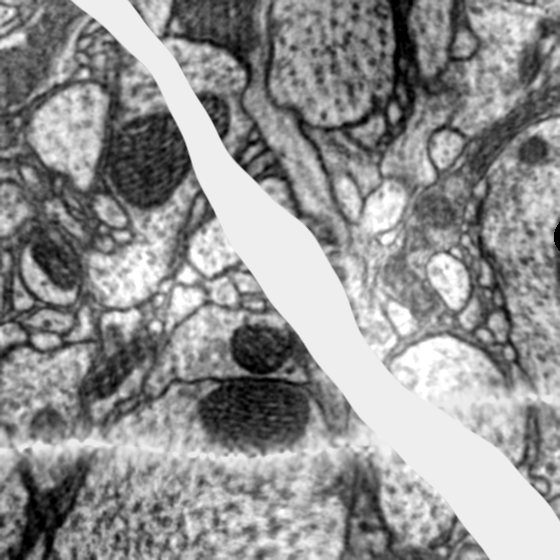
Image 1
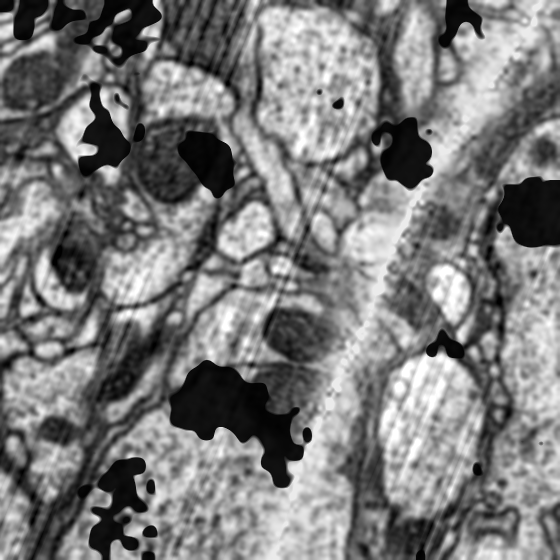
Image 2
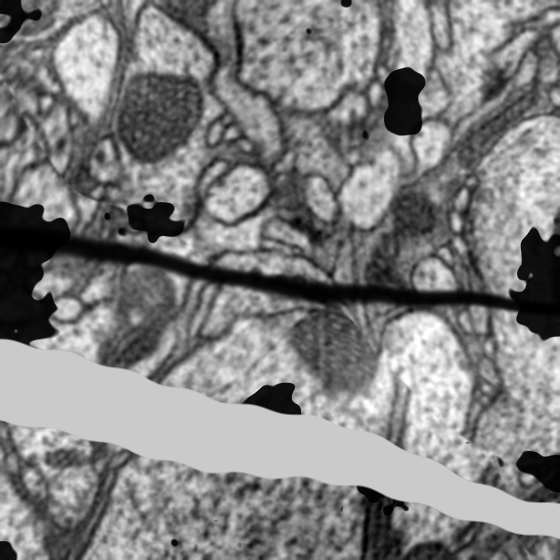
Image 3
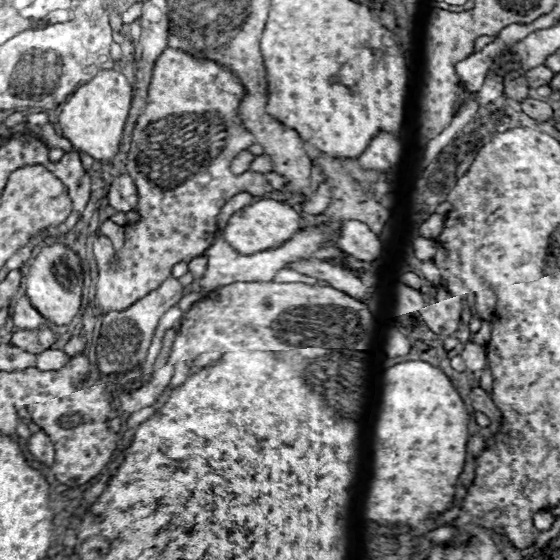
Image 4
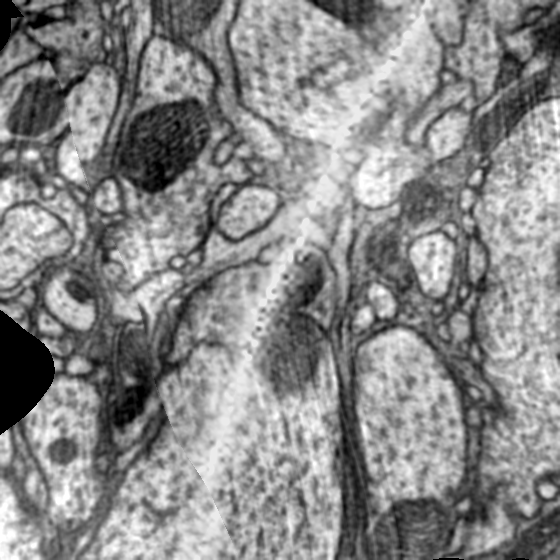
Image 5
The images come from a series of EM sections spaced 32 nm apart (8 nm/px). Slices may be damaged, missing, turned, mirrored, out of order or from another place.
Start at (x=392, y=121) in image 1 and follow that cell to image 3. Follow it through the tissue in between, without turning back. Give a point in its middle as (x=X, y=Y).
(x=375, y=94)

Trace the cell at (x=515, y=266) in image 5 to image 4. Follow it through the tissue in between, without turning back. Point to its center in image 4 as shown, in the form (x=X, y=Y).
(x=532, y=228)

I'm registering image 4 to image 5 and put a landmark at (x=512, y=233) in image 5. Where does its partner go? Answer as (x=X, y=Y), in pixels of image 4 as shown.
(x=485, y=280)

